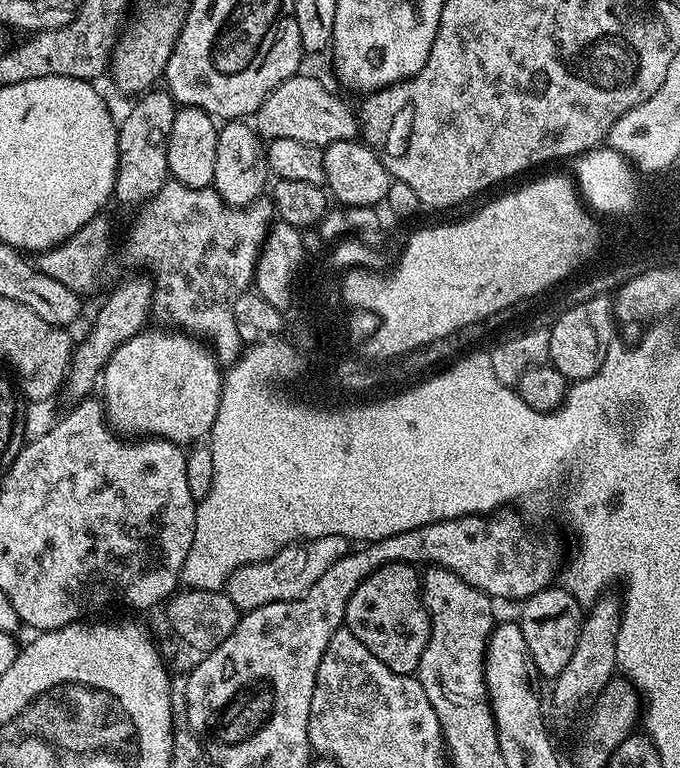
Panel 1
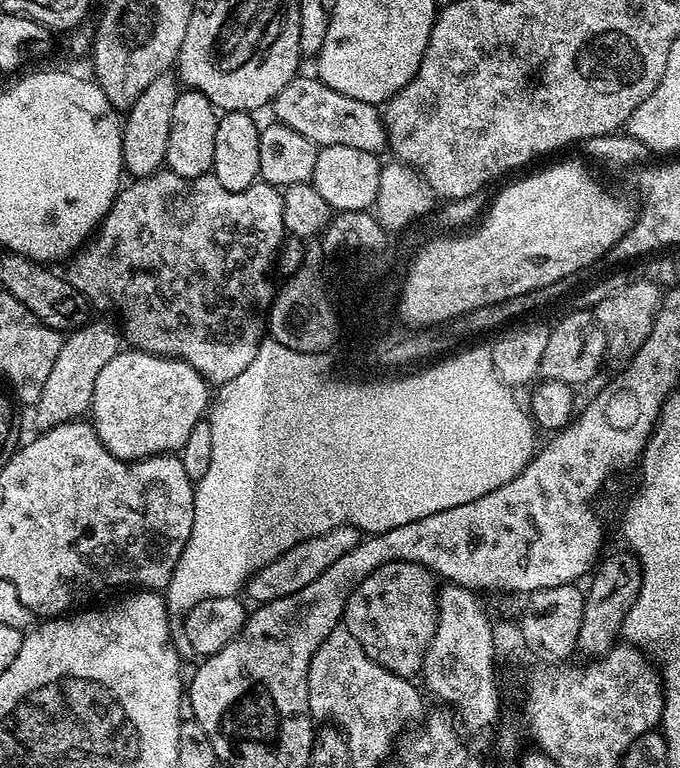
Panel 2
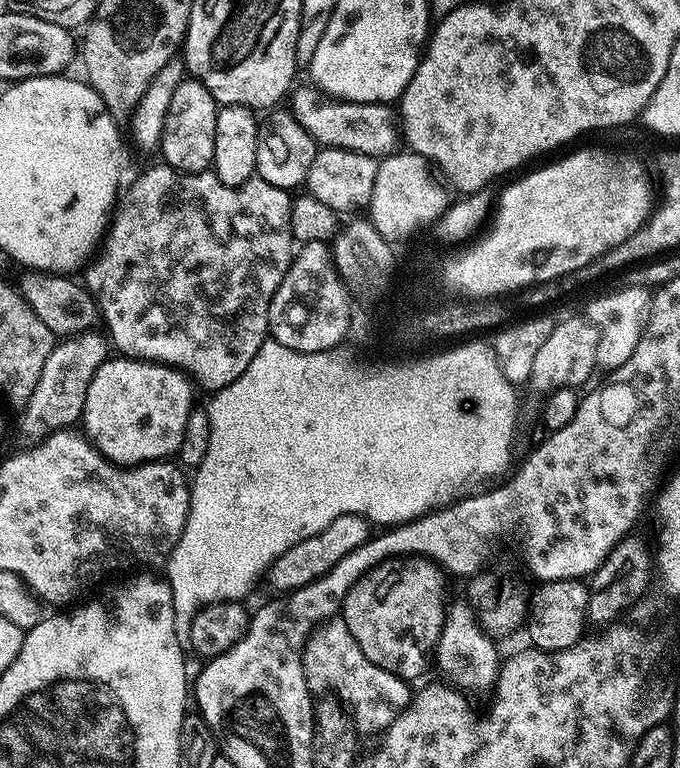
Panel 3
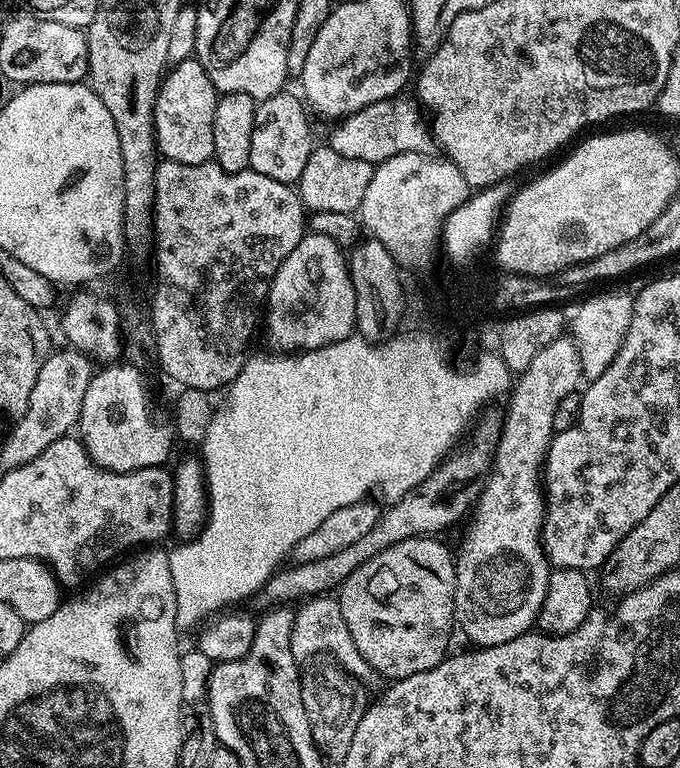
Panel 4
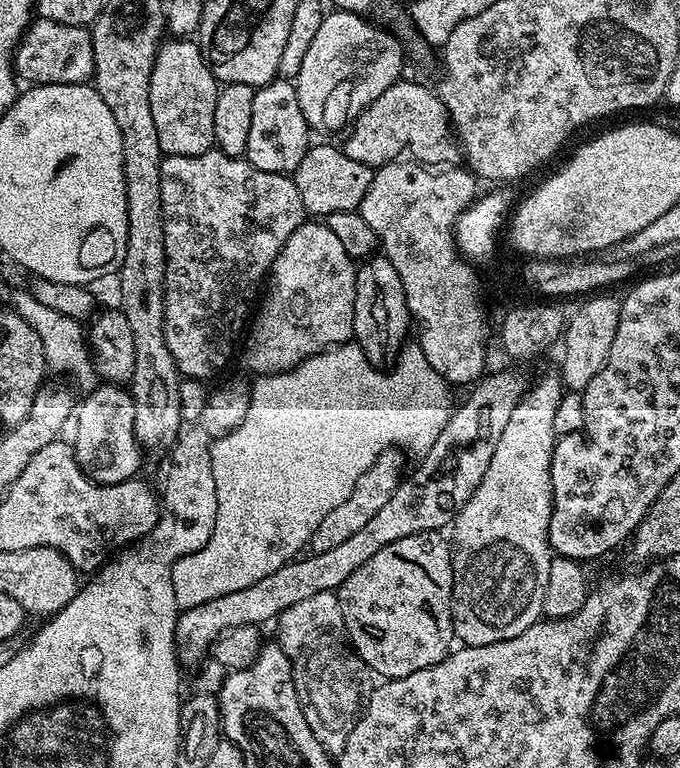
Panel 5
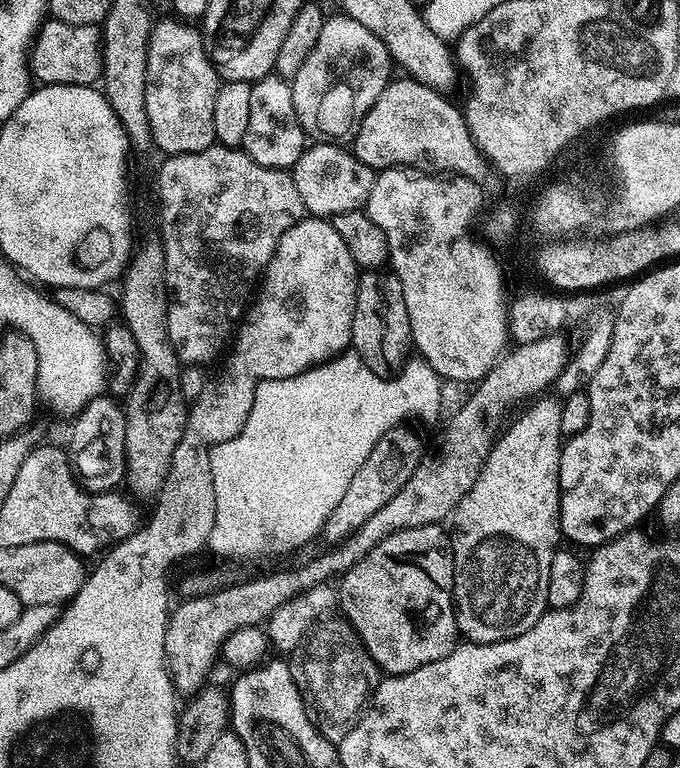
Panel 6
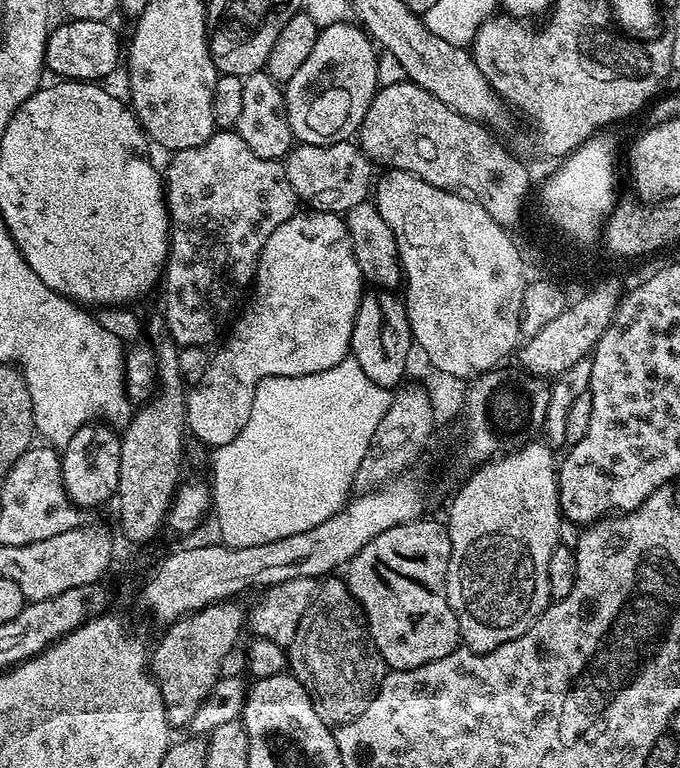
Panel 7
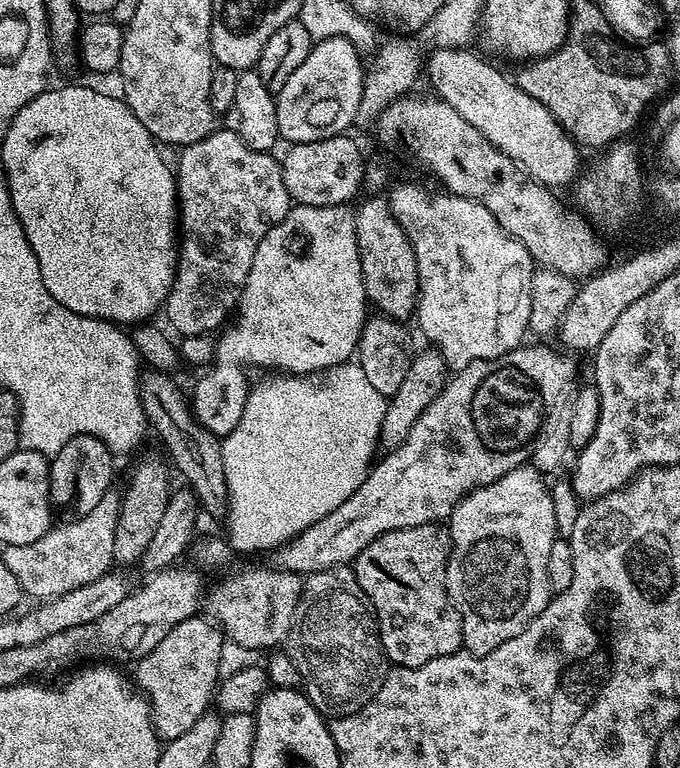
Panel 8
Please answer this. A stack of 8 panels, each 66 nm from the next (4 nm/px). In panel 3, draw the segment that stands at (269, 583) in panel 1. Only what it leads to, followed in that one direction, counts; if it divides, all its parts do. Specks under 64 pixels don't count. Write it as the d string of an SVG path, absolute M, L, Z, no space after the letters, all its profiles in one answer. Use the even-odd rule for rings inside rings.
M347 515L334 518L334 522L330 522L330 526L326 526L326 530L322 530L310 538L302 538L302 542L298 542L298 546L290 546L290 550L286 550L286 554L282 554L282 558L278 558L268 569L266 580L277 588L275 590L277 593L293 592L296 588L301 588L322 578L334 565L342 562L342 558L346 558L346 554L350 554L350 550L358 550L358 546L362 546L362 542L366 542L373 532L373 525L363 516Z

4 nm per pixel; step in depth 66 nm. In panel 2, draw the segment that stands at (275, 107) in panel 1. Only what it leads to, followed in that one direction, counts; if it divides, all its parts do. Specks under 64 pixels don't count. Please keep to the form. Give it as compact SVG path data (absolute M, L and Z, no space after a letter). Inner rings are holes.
M298 74L276 95L270 105L275 119L281 124L298 130L302 138L320 148L326 146L354 146L354 150L383 153L386 148L386 129L382 112L375 104L358 102L358 98L346 98L338 90L330 90L315 75Z

